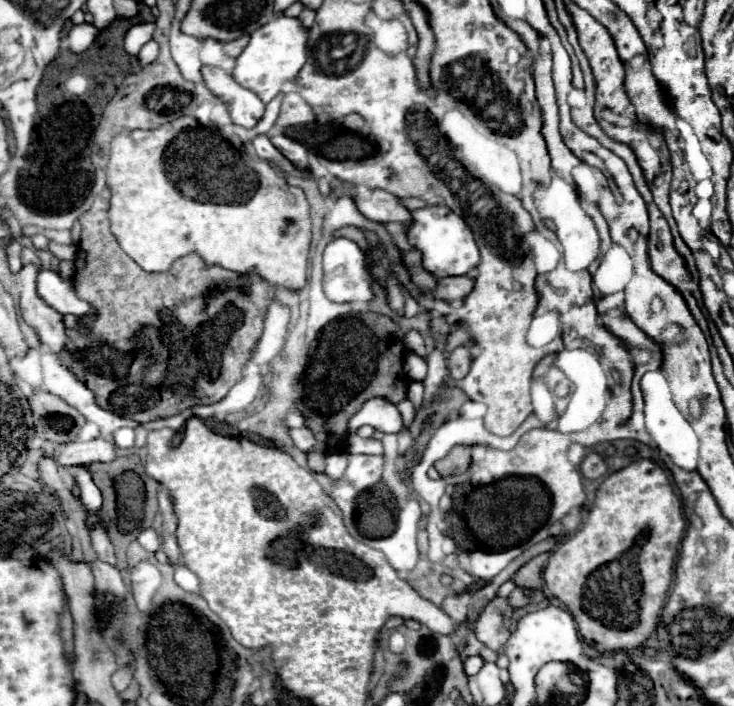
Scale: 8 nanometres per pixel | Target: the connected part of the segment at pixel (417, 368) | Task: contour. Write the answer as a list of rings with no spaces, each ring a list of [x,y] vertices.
[[[408,351],[408,353],[406,353],[406,357],[404,357],[404,371],[406,371],[406,375],[408,375],[410,379],[414,379],[414,381],[424,381],[426,369],[428,369],[426,357],[416,355],[414,351]]]

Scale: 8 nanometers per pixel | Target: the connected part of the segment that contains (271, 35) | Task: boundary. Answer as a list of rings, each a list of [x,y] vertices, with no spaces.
[[[280,15],[270,23],[266,23],[264,27],[256,29],[250,35],[248,47],[236,59],[236,69],[234,69],[236,83],[256,93],[264,103],[270,103],[280,93],[280,83],[296,79],[300,67],[304,67],[308,57],[308,31],[310,29],[304,27],[300,19],[286,15]]]

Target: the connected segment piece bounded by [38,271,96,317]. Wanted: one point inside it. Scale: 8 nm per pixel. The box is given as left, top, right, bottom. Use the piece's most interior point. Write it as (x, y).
(60, 294)

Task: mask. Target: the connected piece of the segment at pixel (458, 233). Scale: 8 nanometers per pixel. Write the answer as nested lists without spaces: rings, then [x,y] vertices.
[[[434,205],[412,211],[414,225],[410,225],[408,239],[410,243],[422,251],[424,269],[430,271],[434,277],[452,277],[452,275],[466,275],[470,269],[474,269],[480,263],[480,251],[474,241],[474,235],[466,221],[456,215],[446,205]]]

